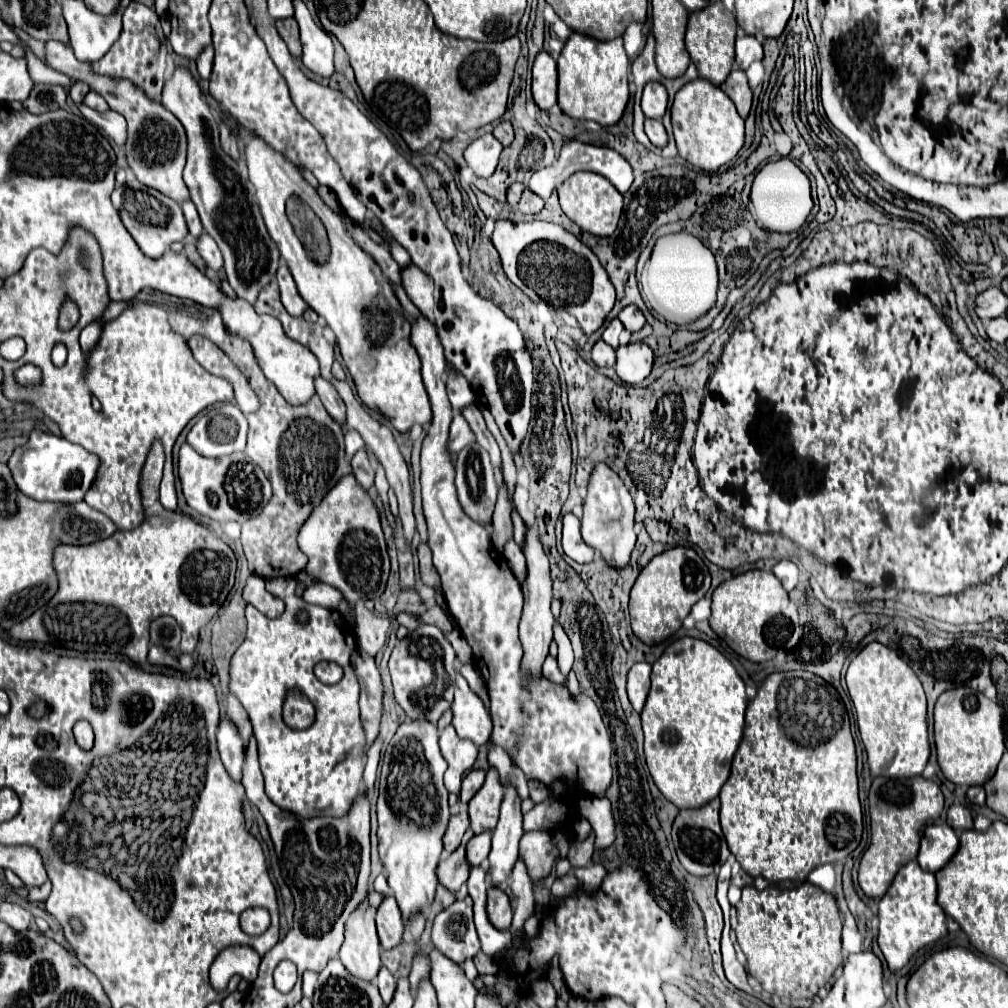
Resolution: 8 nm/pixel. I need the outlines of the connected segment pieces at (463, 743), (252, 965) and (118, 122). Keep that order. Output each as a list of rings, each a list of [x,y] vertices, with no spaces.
[[[448,725],[440,733],[440,751],[442,751],[442,757],[448,763],[448,769],[444,773],[444,785],[446,785],[448,793],[458,795],[464,775],[468,773],[468,769],[472,769],[472,765],[476,761],[478,747],[472,741],[460,739],[456,735],[454,727]]]
[[[250,947],[224,949],[210,967],[210,983],[214,985],[214,989],[222,991],[236,973],[252,983],[258,975],[258,965],[260,965],[260,957]]]
[[[78,105],[78,109],[111,142],[122,145],[126,141],[126,119],[120,113],[116,113],[116,111],[112,111],[112,113],[98,113],[98,111],[90,109],[88,105]]]

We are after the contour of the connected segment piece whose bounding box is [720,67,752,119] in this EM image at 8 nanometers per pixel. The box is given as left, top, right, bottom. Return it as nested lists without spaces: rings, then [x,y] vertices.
[[[734,67],[728,75],[728,79],[720,85],[722,91],[734,101],[738,113],[742,119],[748,117],[748,111],[750,111],[750,105],[752,105],[752,91],[748,87],[748,81],[746,81],[746,73],[738,67]]]

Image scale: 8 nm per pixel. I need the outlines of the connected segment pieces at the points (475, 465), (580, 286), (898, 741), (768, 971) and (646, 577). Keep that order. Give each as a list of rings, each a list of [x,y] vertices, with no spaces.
[[[474,441],[456,457],[456,487],[462,509],[480,525],[492,521],[496,505],[496,479],[490,455]]]
[[[498,219],[496,221],[496,229],[492,233],[492,243],[500,253],[502,259],[502,267],[504,273],[508,275],[508,279],[512,281],[512,265],[518,269],[518,277],[532,287],[544,301],[552,303],[552,307],[562,307],[568,313],[572,313],[582,331],[586,335],[594,333],[606,319],[606,315],[612,311],[614,301],[616,301],[616,293],[614,293],[614,285],[608,279],[608,273],[604,271],[604,267],[600,265],[598,257],[594,255],[592,249],[588,249],[574,233],[566,231],[564,227],[556,225],[556,223],[548,223],[548,221],[520,221],[520,223],[512,223],[508,219]]]
[[[882,643],[866,645],[848,665],[846,685],[856,709],[860,739],[868,753],[872,777],[916,777],[930,755],[926,695],[918,675]]]
[[[810,883],[796,889],[766,887],[758,891],[756,887],[744,887],[736,911],[736,937],[748,959],[748,971],[770,995],[778,995],[780,999],[810,999],[842,963],[842,921],[836,899],[820,887]]]
[[[674,547],[656,557],[640,571],[630,591],[630,617],[634,635],[646,645],[668,639],[682,627],[692,605],[710,589],[710,571],[692,547]]]

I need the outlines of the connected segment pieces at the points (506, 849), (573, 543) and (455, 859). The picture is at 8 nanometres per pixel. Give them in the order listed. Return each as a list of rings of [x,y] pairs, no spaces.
[[[506,783],[504,801],[500,807],[500,821],[492,833],[492,851],[488,855],[488,875],[492,885],[500,885],[512,871],[518,859],[518,843],[522,829],[522,799],[514,785]]]
[[[574,513],[564,515],[564,529],[562,529],[562,549],[564,553],[574,559],[576,563],[590,563],[594,559],[594,549],[586,545],[580,537],[580,519]]]
[[[468,829],[462,839],[462,845],[446,861],[440,861],[440,865],[438,865],[438,871],[436,871],[438,881],[440,881],[440,885],[444,885],[450,891],[458,891],[468,881],[470,865],[466,861],[466,843],[472,839],[472,835],[474,833]]]

